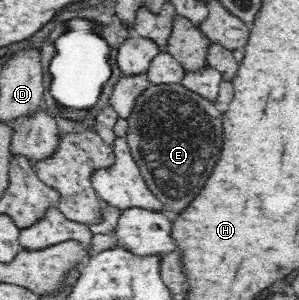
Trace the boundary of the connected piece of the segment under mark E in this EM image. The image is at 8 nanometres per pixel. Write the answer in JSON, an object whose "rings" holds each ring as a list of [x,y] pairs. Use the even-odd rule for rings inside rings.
{"rings":[[[150,83],[127,122],[125,139],[146,184],[163,204],[164,211],[178,215],[195,201],[219,161],[224,139],[223,108],[182,84]]]}

